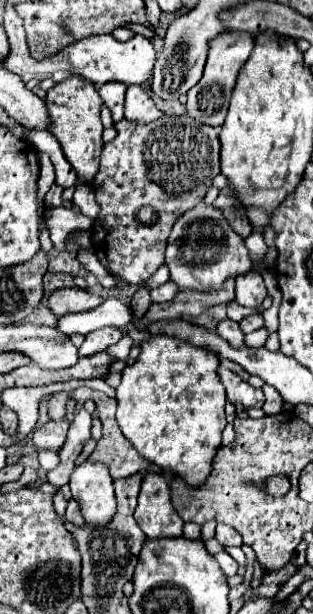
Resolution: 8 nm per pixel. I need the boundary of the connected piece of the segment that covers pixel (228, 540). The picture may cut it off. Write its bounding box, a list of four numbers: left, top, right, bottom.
[216,523,242,547]

